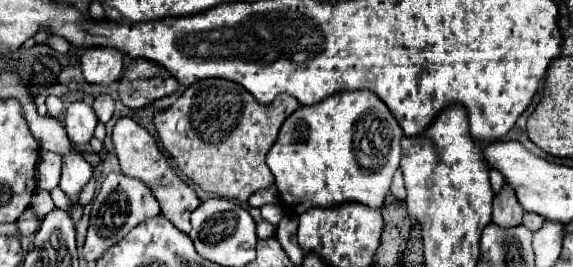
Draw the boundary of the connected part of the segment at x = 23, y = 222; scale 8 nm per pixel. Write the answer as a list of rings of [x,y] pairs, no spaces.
[[[27,209],[27,211],[21,215],[21,219],[19,219],[17,223],[19,223],[21,235],[31,235],[31,233],[35,233],[39,219],[37,219],[37,217],[31,213],[31,209]]]

